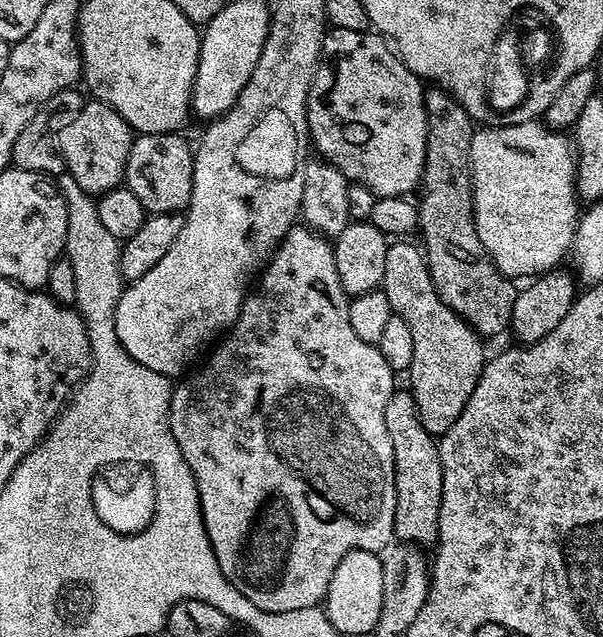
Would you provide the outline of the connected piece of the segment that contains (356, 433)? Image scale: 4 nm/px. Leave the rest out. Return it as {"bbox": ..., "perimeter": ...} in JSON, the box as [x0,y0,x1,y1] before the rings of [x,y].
{"bbox":[168,227,397,613],"perimeter":[[[307,227],[289,229],[276,246],[275,253],[263,266],[263,273],[260,286],[257,289],[255,286],[245,296],[244,305],[240,308],[240,318],[211,350],[212,358],[197,373],[189,372],[183,378],[185,381],[173,388],[168,418],[174,443],[178,443],[182,459],[186,459],[186,463],[190,463],[190,471],[194,471],[206,535],[210,539],[210,547],[218,559],[218,565],[222,567],[222,575],[226,575],[226,579],[230,579],[234,587],[238,587],[238,591],[242,591],[242,595],[246,595],[246,599],[254,603],[254,607],[262,607],[264,613],[277,613],[319,606],[328,596],[330,579],[334,579],[338,563],[350,551],[361,549],[379,554],[393,544],[396,484],[394,447],[390,443],[390,431],[386,431],[386,403],[392,398],[397,385],[392,378],[395,377],[394,371],[390,363],[382,359],[379,348],[370,343],[362,343],[362,339],[358,339],[354,332],[354,327],[350,327],[350,297],[340,282],[333,242],[329,238]]]}

